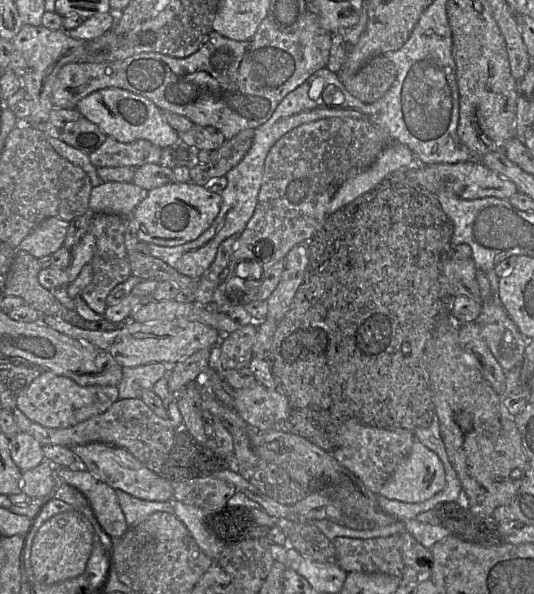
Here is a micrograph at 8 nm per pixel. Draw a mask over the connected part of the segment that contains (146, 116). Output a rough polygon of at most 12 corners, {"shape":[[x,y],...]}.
{"shape":[[121,88],[92,92],[83,118],[122,143],[180,142],[149,99]]}

